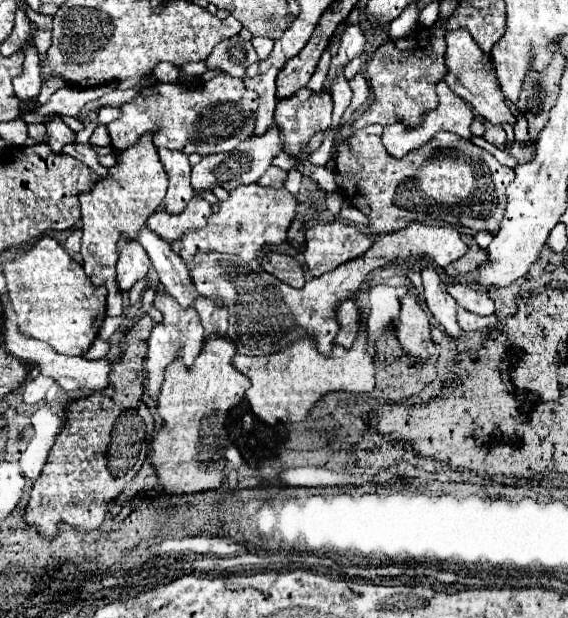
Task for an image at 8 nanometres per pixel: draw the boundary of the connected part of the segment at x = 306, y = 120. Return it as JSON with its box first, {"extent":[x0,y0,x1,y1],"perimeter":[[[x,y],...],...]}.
{"extent":[275,87,341,195],"perimeter":[[[303,87],[301,91],[297,91],[293,97],[289,99],[281,99],[277,103],[277,109],[275,109],[275,125],[281,129],[281,143],[283,143],[283,149],[285,153],[293,155],[295,157],[295,169],[299,169],[301,175],[305,177],[311,177],[313,181],[317,181],[321,185],[323,191],[327,193],[339,193],[341,195],[341,187],[337,187],[337,181],[335,181],[335,173],[329,171],[327,167],[319,167],[319,165],[313,165],[309,161],[309,139],[319,133],[319,131],[325,131],[329,125],[331,125],[331,109],[333,109],[333,101],[331,101],[331,95],[325,93],[325,91],[309,91],[307,87]]]}

